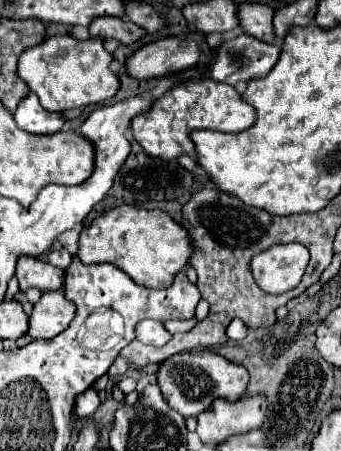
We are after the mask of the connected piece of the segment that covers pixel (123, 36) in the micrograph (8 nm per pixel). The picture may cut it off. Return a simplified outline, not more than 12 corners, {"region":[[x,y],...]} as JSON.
{"region":[[116,16],[94,18],[90,36],[132,44],[146,34]]}

